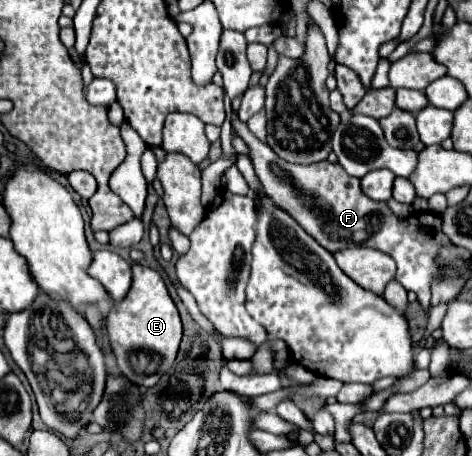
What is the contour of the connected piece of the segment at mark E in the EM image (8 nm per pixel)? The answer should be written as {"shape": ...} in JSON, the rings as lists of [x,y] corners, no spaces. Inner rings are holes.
{"shape":[[[133,264],[131,270],[131,288],[127,296],[109,310],[105,318],[105,328],[119,372],[139,388],[153,388],[177,358],[183,326],[177,306],[171,300],[161,274],[141,264]]]}

